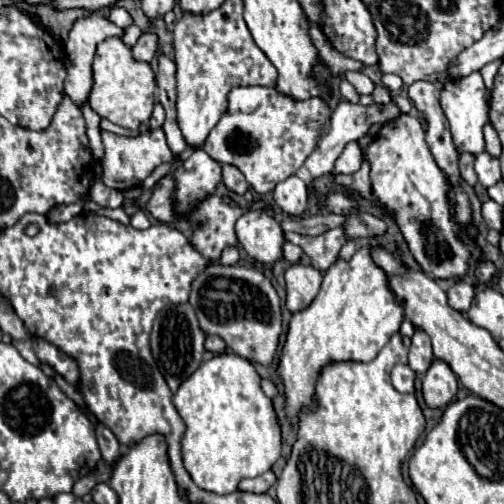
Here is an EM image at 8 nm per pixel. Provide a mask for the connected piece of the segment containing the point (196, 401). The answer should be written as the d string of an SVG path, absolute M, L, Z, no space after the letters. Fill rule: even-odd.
M222 353L210 361L200 363L200 367L178 387L172 401L186 423L186 431L180 441L184 467L200 489L216 495L228 495L236 491L240 479L258 477L270 471L272 463L280 457L280 429L272 401L262 393L260 377L250 361L238 355Z

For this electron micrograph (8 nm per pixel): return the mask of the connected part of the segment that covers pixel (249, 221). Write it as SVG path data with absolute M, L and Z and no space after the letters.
M246 211L236 221L236 235L244 251L256 261L276 263L284 259L284 231L280 223L266 211Z

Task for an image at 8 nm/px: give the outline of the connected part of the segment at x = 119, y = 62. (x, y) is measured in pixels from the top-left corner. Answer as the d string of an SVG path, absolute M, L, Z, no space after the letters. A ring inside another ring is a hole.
M110 37L98 45L94 57L94 87L88 97L90 107L104 119L126 127L126 129L140 129L148 123L154 103L156 103L156 79L148 63L134 61L132 51L128 45L122 43L118 37Z

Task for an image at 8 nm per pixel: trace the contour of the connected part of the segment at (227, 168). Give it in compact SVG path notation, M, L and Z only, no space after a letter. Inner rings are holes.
M222 165L222 181L236 195L244 195L248 191L248 183L246 183L244 175L240 175L240 171L232 165Z

